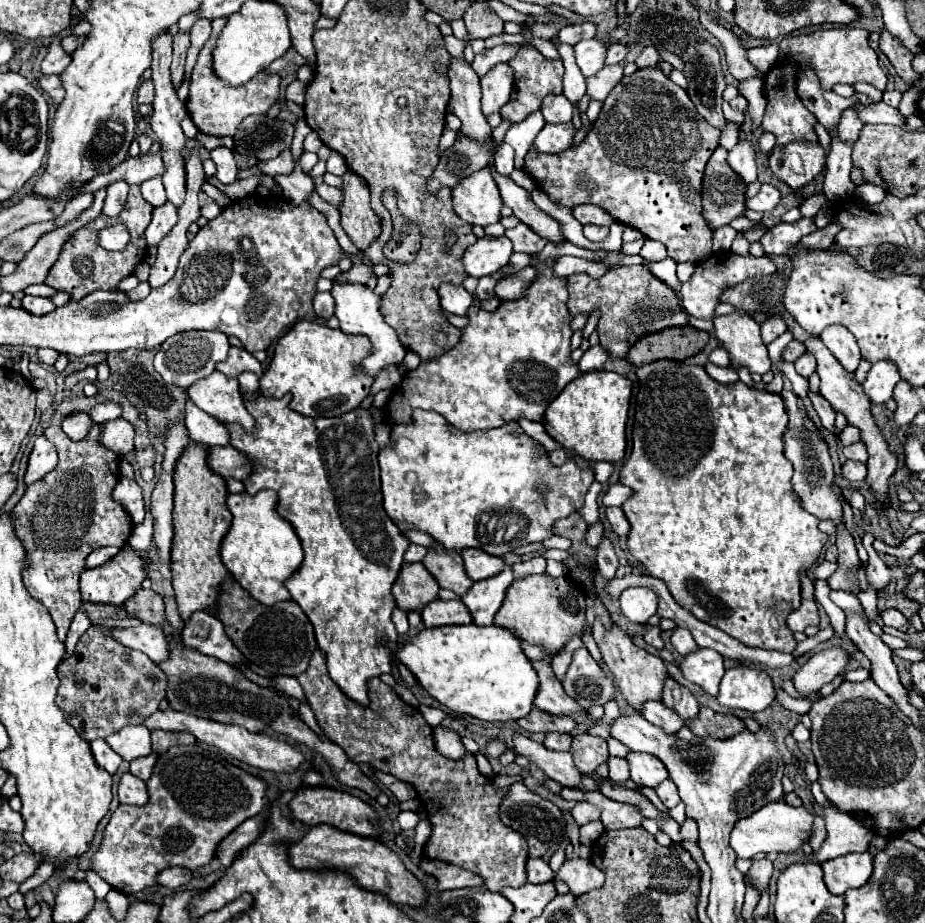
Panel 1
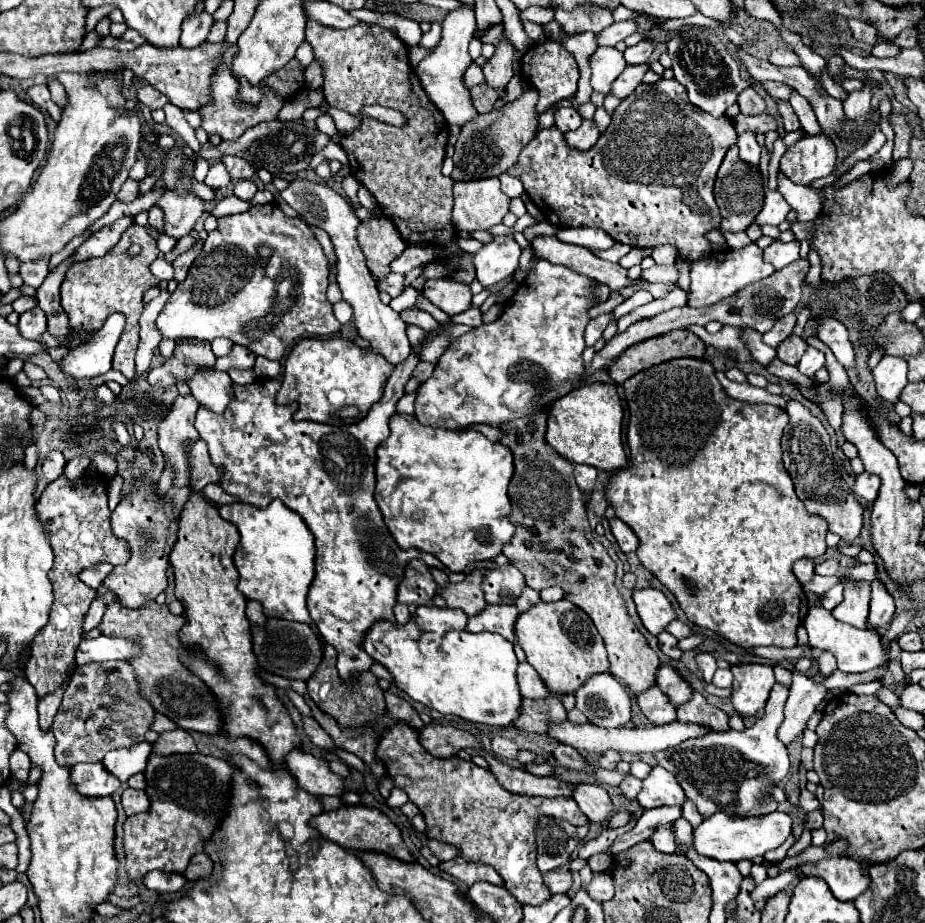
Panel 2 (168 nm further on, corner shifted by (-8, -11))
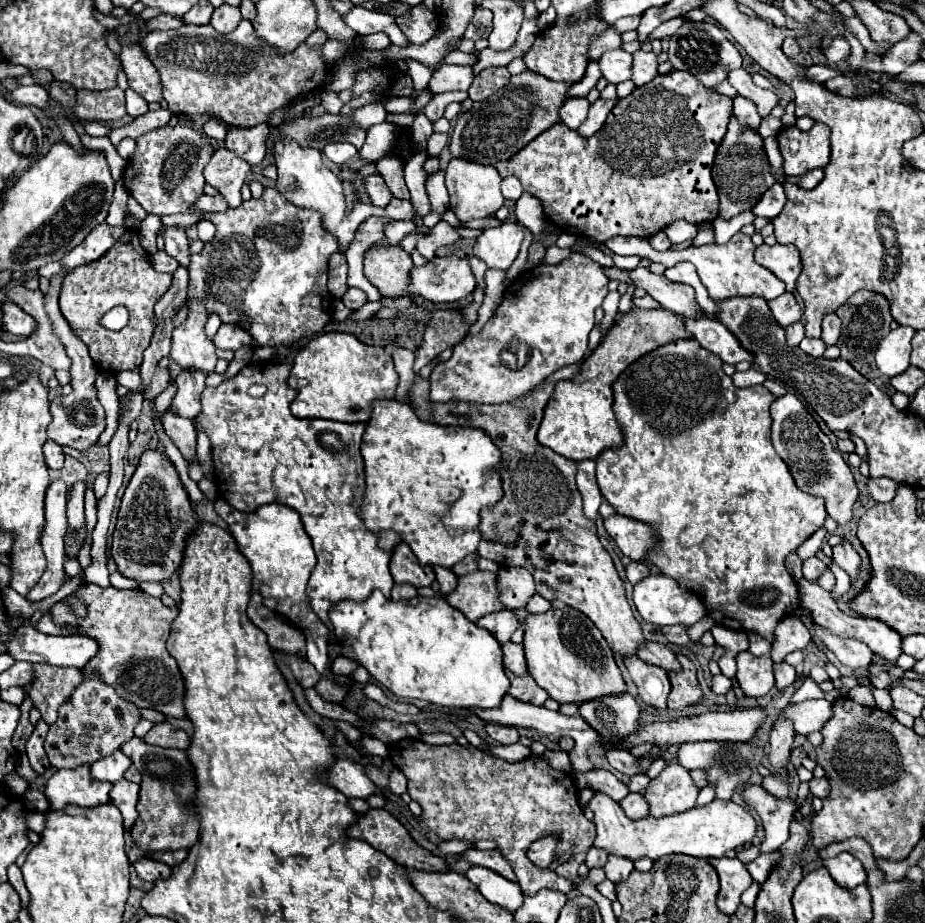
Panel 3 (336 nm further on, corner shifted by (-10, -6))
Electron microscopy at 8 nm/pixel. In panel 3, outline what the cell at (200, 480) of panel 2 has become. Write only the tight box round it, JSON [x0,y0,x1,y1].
[162,408,196,458]

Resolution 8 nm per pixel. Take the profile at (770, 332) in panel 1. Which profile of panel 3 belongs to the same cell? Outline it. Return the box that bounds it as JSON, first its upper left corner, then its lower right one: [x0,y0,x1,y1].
[768,292,802,326]

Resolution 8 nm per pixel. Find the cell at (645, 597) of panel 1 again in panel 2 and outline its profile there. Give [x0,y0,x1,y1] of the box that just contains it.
[632,587,676,635]

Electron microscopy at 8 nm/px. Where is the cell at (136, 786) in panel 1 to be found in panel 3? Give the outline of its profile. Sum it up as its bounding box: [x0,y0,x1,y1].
[110,780,140,830]

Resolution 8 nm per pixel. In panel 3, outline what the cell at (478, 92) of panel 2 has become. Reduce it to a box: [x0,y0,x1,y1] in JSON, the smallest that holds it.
[468,68,510,102]

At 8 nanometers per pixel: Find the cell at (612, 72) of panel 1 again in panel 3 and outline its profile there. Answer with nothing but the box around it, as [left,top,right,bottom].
[632,52,658,86]

